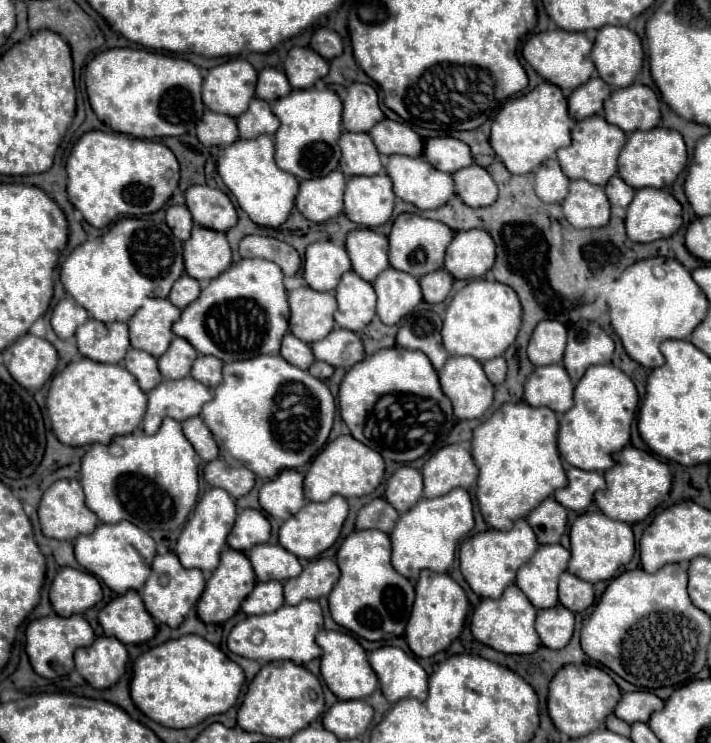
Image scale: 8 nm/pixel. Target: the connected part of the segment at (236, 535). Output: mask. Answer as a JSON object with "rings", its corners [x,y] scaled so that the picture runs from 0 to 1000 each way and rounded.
{"rings":[[[340,686],[332,697],[326,716],[321,719],[321,735],[335,743],[349,743],[360,732],[371,732],[380,724],[380,703],[363,686]]]}

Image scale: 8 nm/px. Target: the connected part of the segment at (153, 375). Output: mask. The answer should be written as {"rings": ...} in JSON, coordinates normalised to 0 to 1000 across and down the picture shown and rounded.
{"rings":[[[183,468],[177,482],[174,482],[174,493],[177,493],[177,498],[183,503],[191,506],[191,511],[194,511],[194,517],[197,517],[197,522],[203,528],[214,525],[228,511],[228,503],[222,498],[219,482],[211,482],[211,476],[205,476],[200,471]]]}

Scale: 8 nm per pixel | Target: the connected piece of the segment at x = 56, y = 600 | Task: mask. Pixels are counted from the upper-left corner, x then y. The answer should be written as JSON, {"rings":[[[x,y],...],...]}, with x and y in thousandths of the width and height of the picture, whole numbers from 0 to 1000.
{"rings":[[[87,764],[70,789],[70,813],[82,829],[118,826],[143,808],[141,783],[115,767]]]}

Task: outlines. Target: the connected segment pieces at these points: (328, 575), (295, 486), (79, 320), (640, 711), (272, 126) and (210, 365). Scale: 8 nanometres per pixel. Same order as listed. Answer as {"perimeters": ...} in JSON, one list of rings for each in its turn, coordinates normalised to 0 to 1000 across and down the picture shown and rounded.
{"perimeters":[[[[464,751],[436,754],[419,778],[399,783],[399,810],[419,813],[425,808],[447,808],[461,802],[467,789],[475,783],[478,767],[475,759]]],[[[397,633],[388,643],[377,646],[363,665],[368,686],[385,697],[402,700],[428,681],[425,638],[419,633]]],[[[93,398],[76,412],[70,436],[79,447],[79,452],[93,458],[93,455],[101,455],[107,441],[113,436],[118,436],[121,431],[124,431],[124,420],[115,412],[110,412],[98,398]]],[[[880,931],[872,939],[864,961],[878,972],[892,974],[892,972],[911,972],[914,961],[928,958],[931,953],[934,945],[917,931]]],[[[357,132],[352,137],[349,148],[340,156],[335,156],[332,167],[338,186],[360,186],[366,180],[383,183],[391,175],[391,159],[380,153],[380,143],[366,132]]],[[[278,476],[278,482],[270,490],[270,509],[293,522],[304,522],[312,514],[312,485]]]]}

